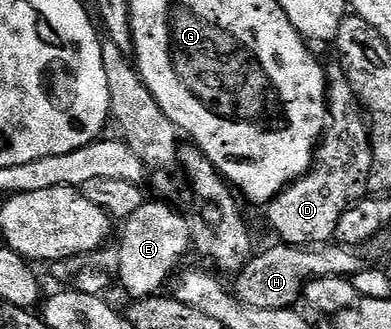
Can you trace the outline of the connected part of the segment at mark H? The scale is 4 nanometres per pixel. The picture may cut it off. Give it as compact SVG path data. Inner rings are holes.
M336 242L327 244L314 244L311 248L293 248L289 244L274 243L274 248L266 252L258 251L245 263L242 272L236 273L234 284L231 284L233 295L239 297L247 306L259 306L259 310L275 310L276 308L293 308L302 299L303 289L307 280L323 278L324 276L351 277L359 274L367 266L367 260L360 247L347 248Z

